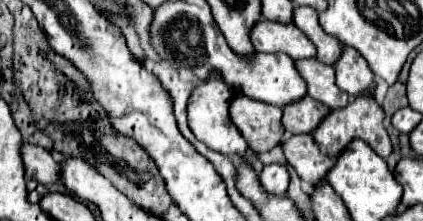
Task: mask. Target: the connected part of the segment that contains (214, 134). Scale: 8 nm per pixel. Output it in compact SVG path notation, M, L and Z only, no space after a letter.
M212 70L212 74L208 74L208 78L204 82L196 82L194 90L192 90L192 98L188 100L188 126L194 132L194 136L204 142L208 148L226 154L226 156L238 156L244 158L248 144L246 140L240 136L238 128L232 124L228 108L232 98L236 96L236 92L224 82L224 78L220 78L220 74L216 74L216 70Z

